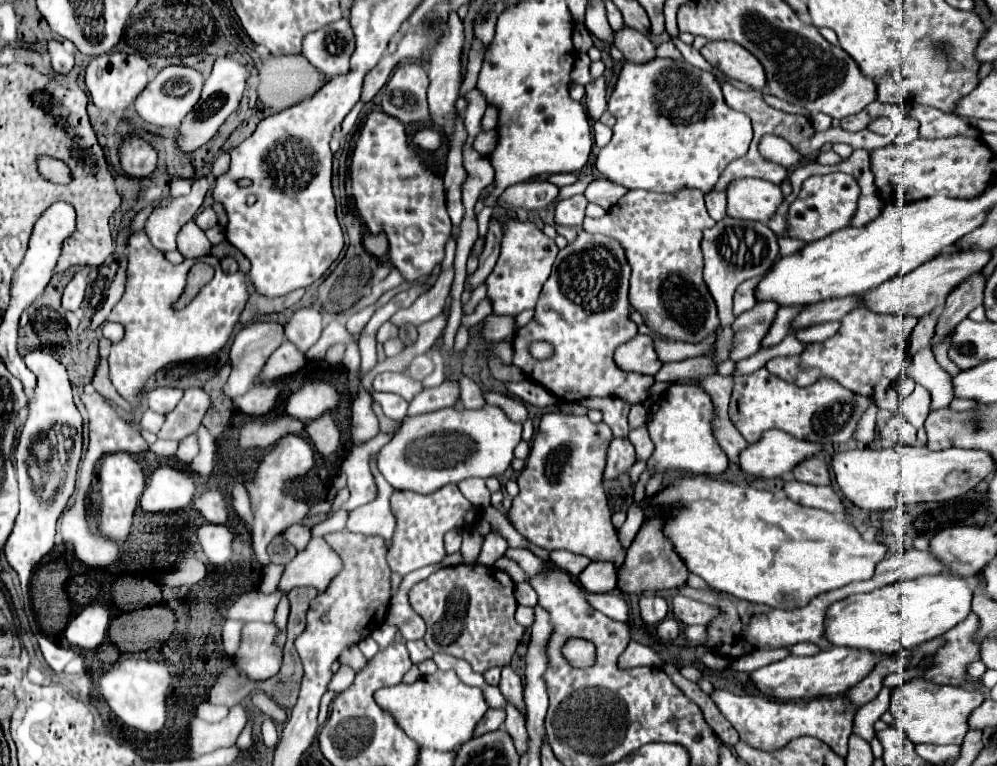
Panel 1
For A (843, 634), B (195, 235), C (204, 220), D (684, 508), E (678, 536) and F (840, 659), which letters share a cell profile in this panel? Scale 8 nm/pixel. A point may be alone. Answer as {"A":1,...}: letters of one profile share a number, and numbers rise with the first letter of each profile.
{"A":1,"B":2,"C":3,"D":4,"E":4,"F":5}

